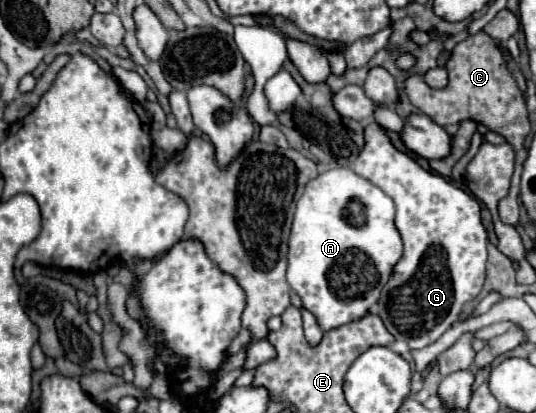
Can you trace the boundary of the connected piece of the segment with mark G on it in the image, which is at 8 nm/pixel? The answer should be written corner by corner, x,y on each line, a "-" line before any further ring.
375,121
365,127
365,147
353,171
395,201
395,227
403,239
403,257
383,287
377,315
397,341
405,341
409,349
423,349
457,323
463,305
483,289
489,239
481,223
479,201
401,153

